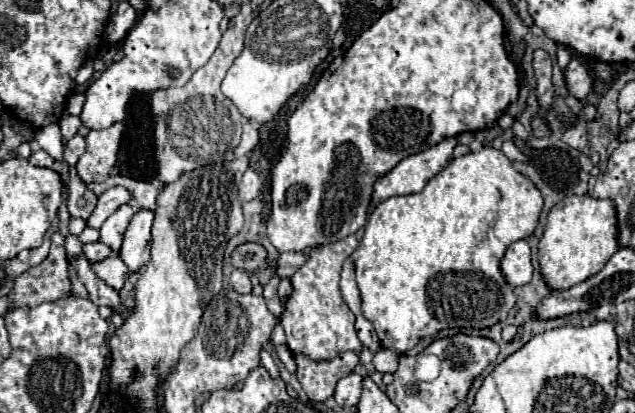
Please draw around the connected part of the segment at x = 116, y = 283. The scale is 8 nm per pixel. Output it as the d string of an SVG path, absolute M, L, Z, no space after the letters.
M116 254L108 256L106 260L102 260L98 264L92 264L92 268L94 268L96 276L100 280L104 280L114 290L120 290L124 286L124 282L126 282L128 274L130 274L130 270L126 268L126 264Z

